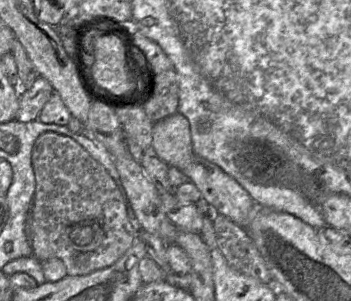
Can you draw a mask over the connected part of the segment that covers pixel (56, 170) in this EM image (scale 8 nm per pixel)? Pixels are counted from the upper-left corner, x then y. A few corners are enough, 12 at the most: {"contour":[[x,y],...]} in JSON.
{"contour":[[45,132],[31,159],[33,255],[67,276],[114,264],[137,231],[114,179]]}

